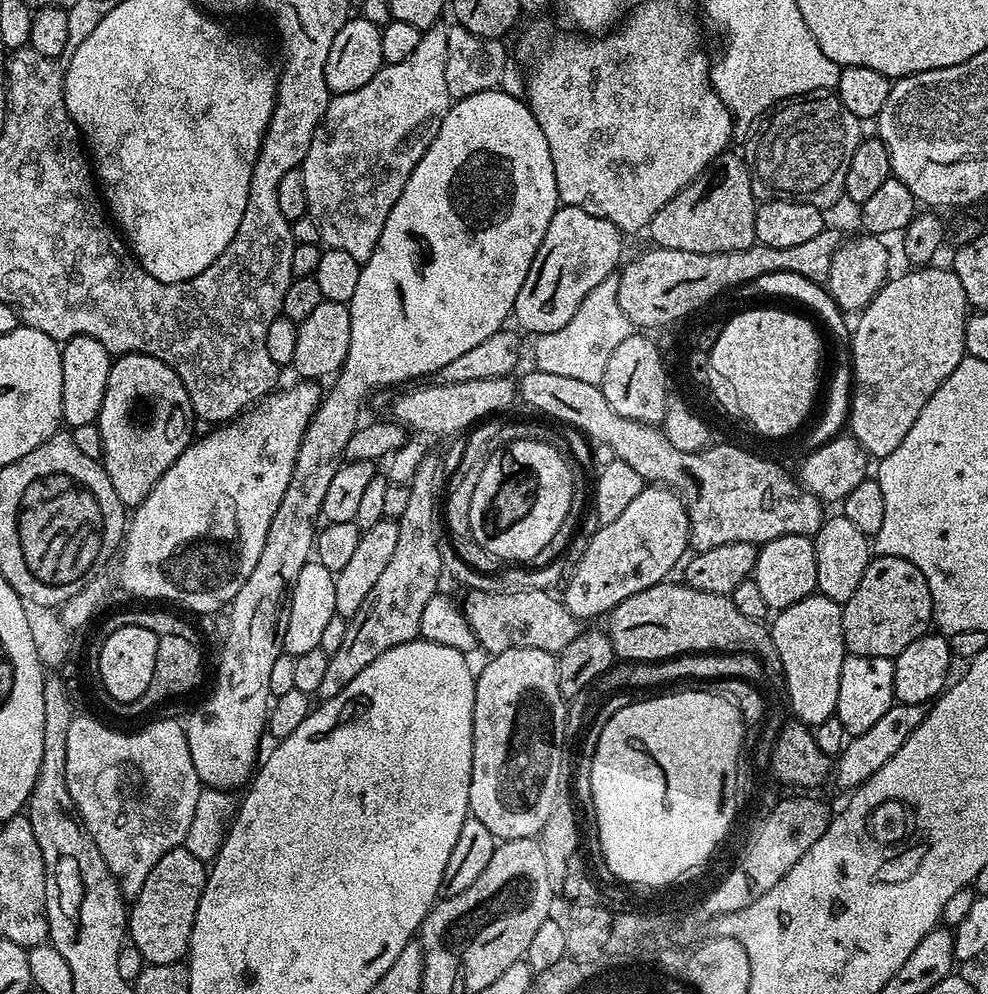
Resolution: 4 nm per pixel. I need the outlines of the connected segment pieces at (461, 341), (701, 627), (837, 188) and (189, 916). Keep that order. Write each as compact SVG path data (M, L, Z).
M503 90L479 92L470 94L470 98L455 101L442 118L442 126L438 126L438 134L434 134L434 142L422 154L418 166L410 174L398 202L390 210L390 218L386 218L386 226L382 226L382 238L378 238L378 246L374 246L374 254L360 266L358 274L358 287L354 290L354 298L350 298L348 313L350 314L350 350L346 354L344 364L335 377L332 389L323 393L320 405L308 424L306 434L302 438L302 446L298 450L298 458L294 462L294 474L290 478L290 486L286 486L286 494L282 494L282 503L274 514L274 522L270 522L270 530L266 534L266 546L262 546L262 554L258 557L258 566L254 566L254 574L242 582L242 590L233 598L230 605L232 617L228 620L228 641L220 652L220 669L216 672L216 685L212 688L212 697L204 700L192 713L184 724L184 733L190 746L190 758L194 758L194 770L198 770L201 785L209 788L223 788L236 790L236 787L247 785L254 769L258 764L260 752L260 739L265 739L268 727L268 710L273 699L270 690L270 670L274 661L284 652L284 639L288 625L288 605L292 595L292 587L296 585L298 574L302 574L302 566L306 566L314 552L316 533L321 523L322 502L326 498L326 490L334 474L338 474L341 464L345 463L344 451L346 442L356 433L362 417L359 416L360 407L368 400L368 395L375 388L388 388L391 384L404 384L416 382L419 376L439 374L442 366L450 366L454 358L459 358L473 348L486 342L490 334L501 331L504 324L513 315L518 298L518 290L522 290L522 282L526 282L526 274L530 274L530 262L534 262L534 254L538 254L538 246L546 234L546 226L550 226L550 218L554 218L558 201L556 199L556 179L554 178L554 162L550 162L550 146L546 146L546 134L542 134L542 126L534 118L532 111L521 97L512 96Z
M661 582L642 590L638 594L630 594L618 606L614 606L606 617L606 631L612 651L621 661L639 662L641 660L671 660L673 656L686 656L693 652L749 652L764 664L765 673L782 673L782 662L778 658L778 650L774 650L774 642L769 625L764 620L746 618L738 606L734 606L731 595L710 594L706 590L694 590L683 582Z
M812 94L775 105L747 133L748 145L742 151L757 201L797 200L821 210L838 203L844 196L850 158L862 139L860 128L860 119L832 94Z
M182 846L158 858L128 910L127 935L130 944L140 951L144 964L178 964L187 957L194 914L198 914L198 902L207 881L205 861L194 858L194 854Z

